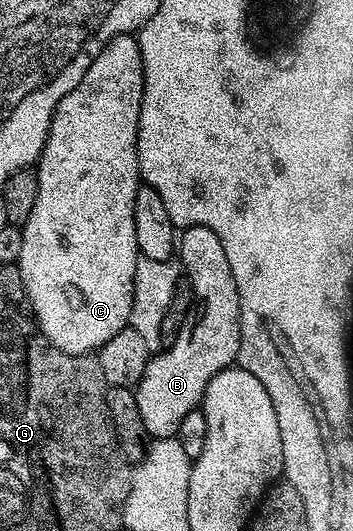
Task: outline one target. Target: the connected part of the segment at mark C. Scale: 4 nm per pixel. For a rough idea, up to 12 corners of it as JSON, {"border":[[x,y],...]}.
{"border":[[137,36],[56,107],[16,262],[93,354],[132,311]]}

